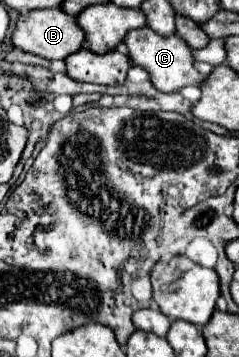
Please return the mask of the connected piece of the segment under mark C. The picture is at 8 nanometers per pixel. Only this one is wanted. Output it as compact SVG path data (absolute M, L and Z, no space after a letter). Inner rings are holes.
M139 27L139 29L133 29L125 35L123 45L127 47L129 61L149 73L149 79L157 91L173 93L185 85L197 85L205 77L199 71L195 71L191 49L187 49L187 45L183 45L183 41L179 41L179 37L175 37L175 35L161 37L161 35L155 35L153 29Z

